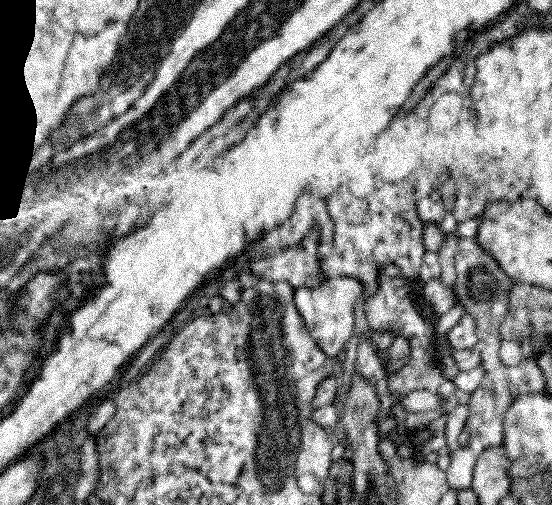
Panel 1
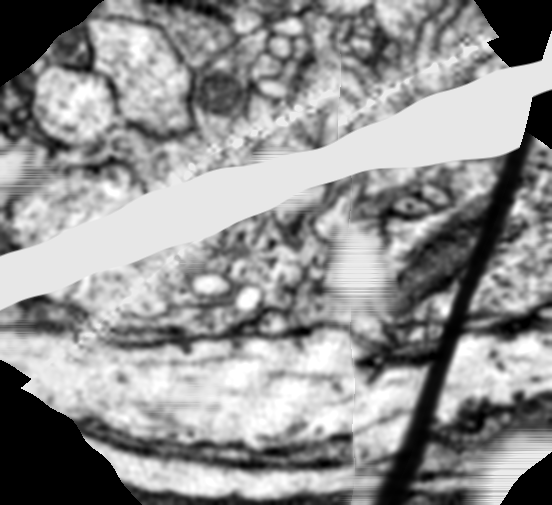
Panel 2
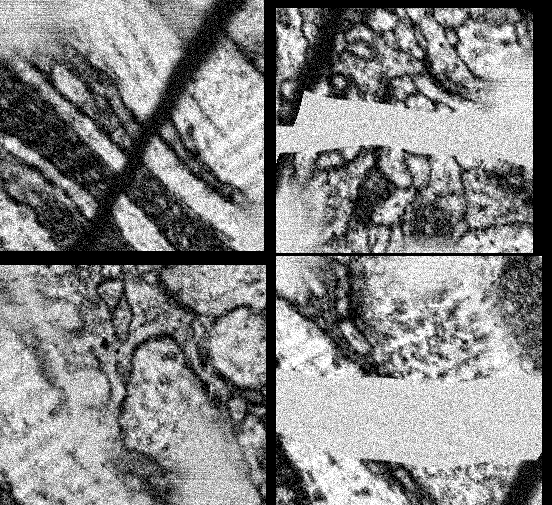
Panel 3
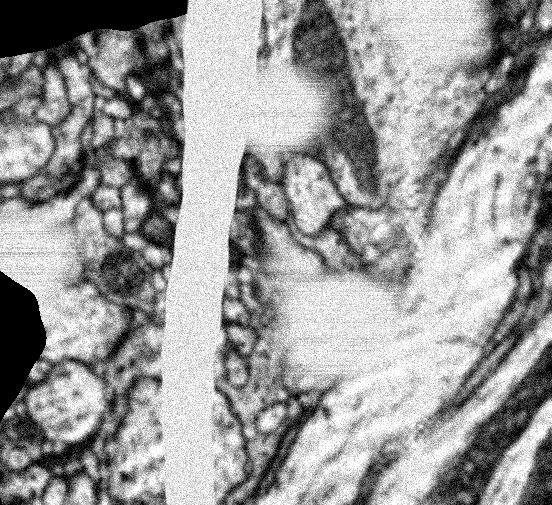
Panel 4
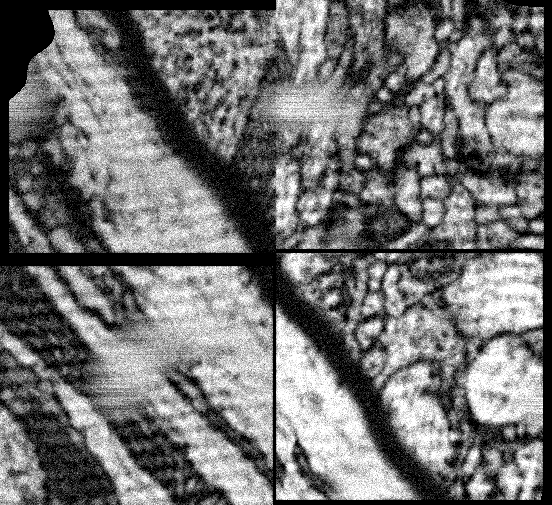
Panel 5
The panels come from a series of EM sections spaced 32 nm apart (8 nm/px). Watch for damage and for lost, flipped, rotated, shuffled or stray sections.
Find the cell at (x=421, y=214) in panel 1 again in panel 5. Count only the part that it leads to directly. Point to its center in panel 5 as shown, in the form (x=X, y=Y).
(x=368, y=331)

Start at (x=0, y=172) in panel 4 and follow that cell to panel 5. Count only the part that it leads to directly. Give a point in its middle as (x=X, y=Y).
(x=520, y=121)

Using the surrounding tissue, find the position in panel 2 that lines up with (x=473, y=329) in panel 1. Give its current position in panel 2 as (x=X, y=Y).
(x=256, y=65)

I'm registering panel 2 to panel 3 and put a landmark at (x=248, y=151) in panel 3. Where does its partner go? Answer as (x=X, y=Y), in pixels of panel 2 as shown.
(x=256, y=407)

